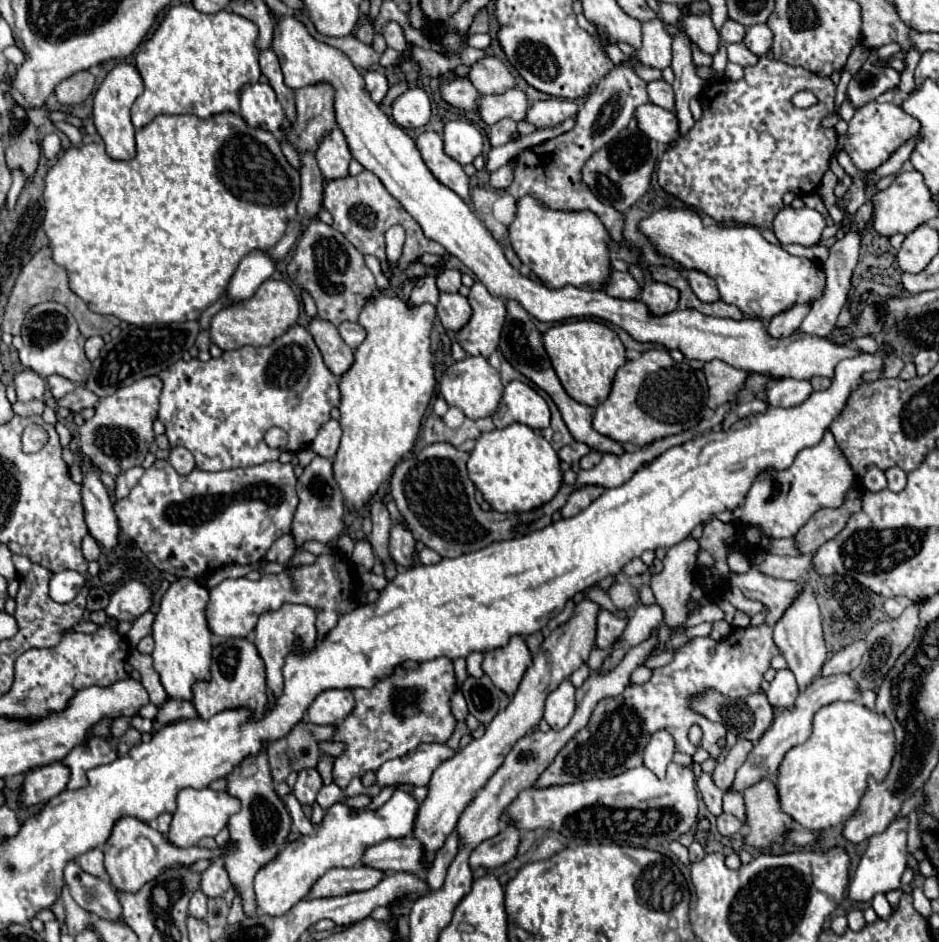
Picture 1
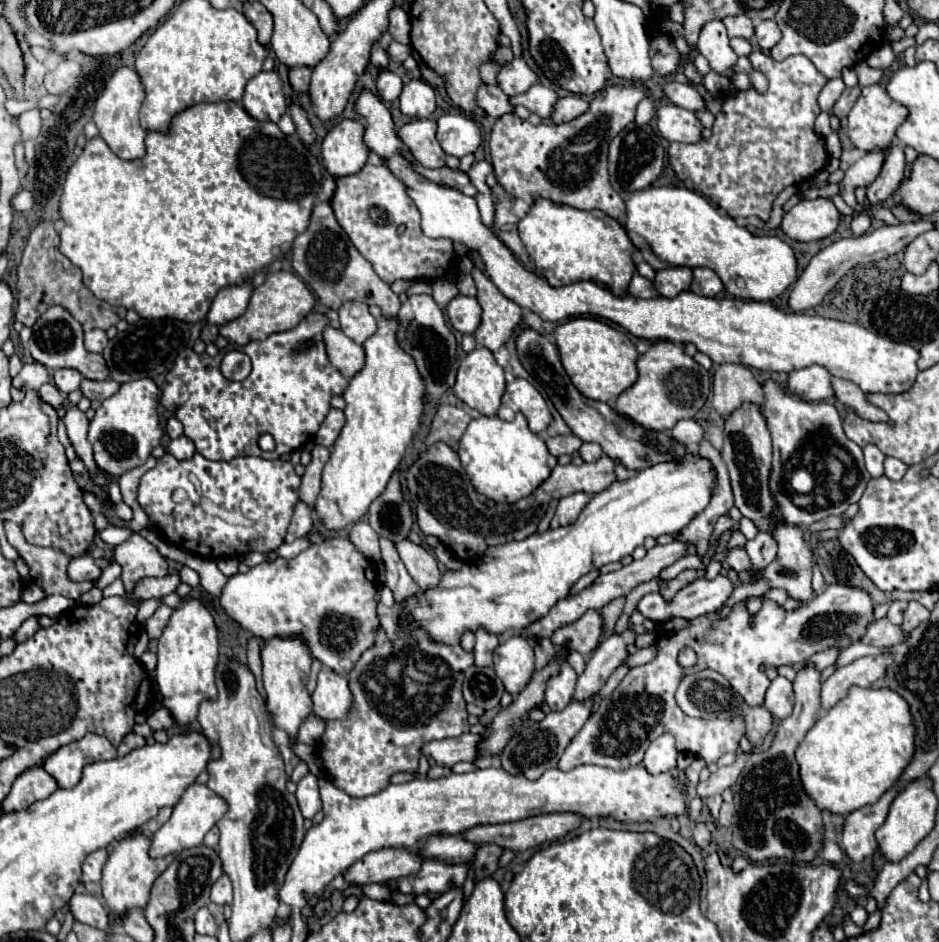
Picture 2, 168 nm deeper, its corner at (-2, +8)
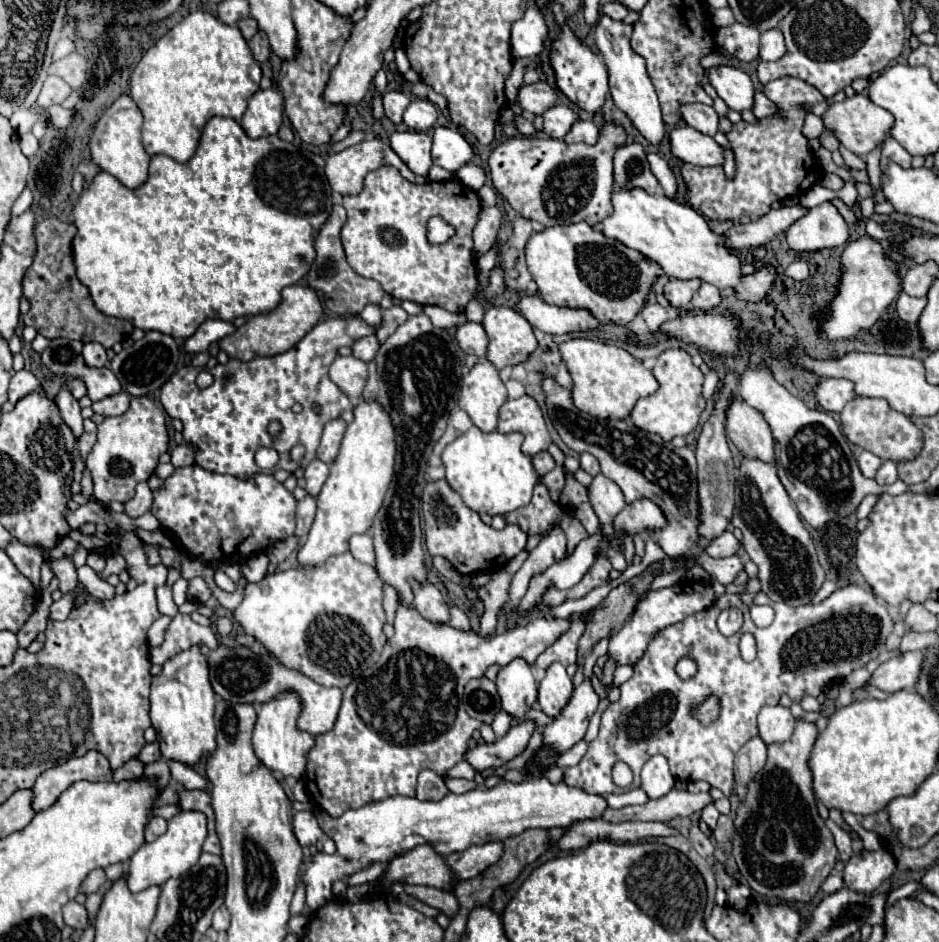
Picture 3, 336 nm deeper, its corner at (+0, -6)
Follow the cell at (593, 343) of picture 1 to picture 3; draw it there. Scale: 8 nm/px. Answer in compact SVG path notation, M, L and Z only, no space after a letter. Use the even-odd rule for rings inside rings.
M572 338L560 344L562 360L572 376L572 400L576 408L596 418L628 418L638 398L656 392L658 384L650 370L626 350L590 338Z

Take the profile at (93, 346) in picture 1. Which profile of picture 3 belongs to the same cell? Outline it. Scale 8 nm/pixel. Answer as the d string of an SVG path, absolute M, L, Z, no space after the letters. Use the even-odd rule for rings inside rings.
M88 342L84 344L84 352L82 352L84 360L88 366L94 366L94 368L102 368L108 364L108 356L106 356L106 350L102 344L96 344L96 342Z

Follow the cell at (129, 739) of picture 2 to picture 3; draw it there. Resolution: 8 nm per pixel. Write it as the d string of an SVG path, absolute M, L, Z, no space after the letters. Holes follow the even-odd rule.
M130 758L124 766L120 766L118 770L114 770L114 780L130 780L130 778L140 778L144 772L144 764L138 758Z

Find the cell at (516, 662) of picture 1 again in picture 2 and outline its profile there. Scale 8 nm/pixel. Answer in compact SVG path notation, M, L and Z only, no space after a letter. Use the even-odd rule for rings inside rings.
M518 634L510 636L506 642L502 642L494 650L494 670L496 670L498 678L504 682L506 692L510 692L512 696L518 696L534 674L534 648L526 642L526 638L518 636Z

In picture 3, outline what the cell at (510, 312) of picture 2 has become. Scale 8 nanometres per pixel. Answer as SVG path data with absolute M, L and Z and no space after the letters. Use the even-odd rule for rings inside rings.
M508 306L488 308L482 326L490 338L486 358L498 370L526 360L526 356L536 348L532 326L524 316Z

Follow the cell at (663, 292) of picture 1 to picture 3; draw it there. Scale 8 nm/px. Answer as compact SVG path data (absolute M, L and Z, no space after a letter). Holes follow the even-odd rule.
M672 278L664 286L664 296L668 298L670 306L682 310L682 308L688 308L690 298L698 288L700 288L700 280L676 280L676 278Z

